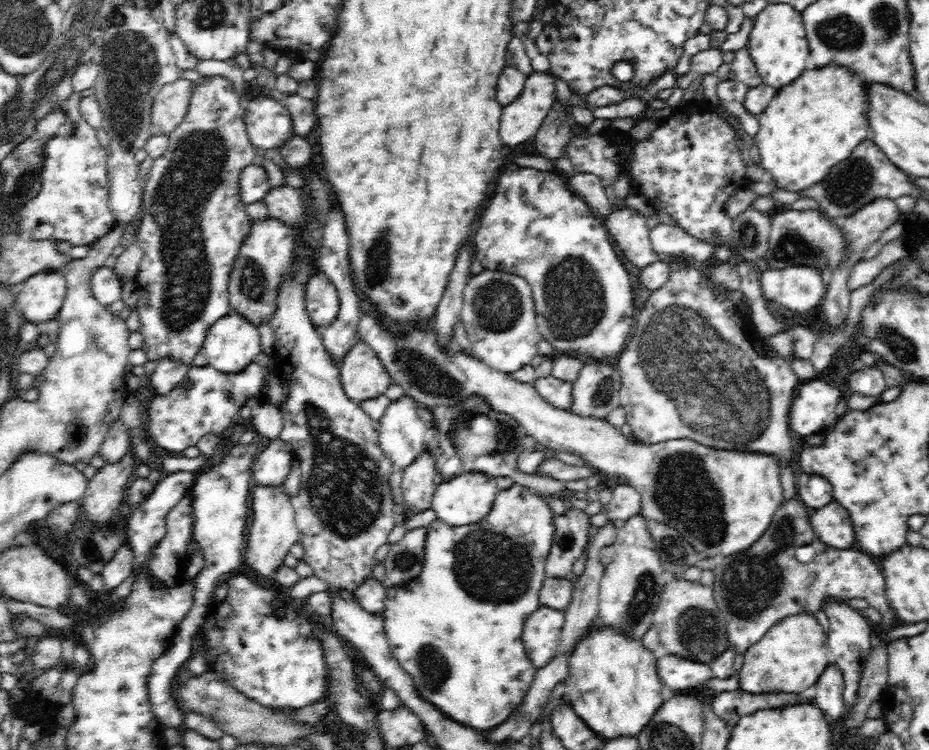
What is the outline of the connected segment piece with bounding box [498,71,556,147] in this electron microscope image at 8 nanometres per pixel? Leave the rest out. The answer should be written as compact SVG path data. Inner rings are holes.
M548 73L528 77L520 96L503 107L499 138L505 146L518 146L533 138L556 98L555 80Z

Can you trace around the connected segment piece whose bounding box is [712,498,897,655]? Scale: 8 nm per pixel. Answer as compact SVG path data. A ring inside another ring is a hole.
M799 498L785 500L773 515L770 528L753 547L734 555L734 558L721 558L712 570L715 574L714 598L720 616L726 620L728 640L736 654L742 654L782 620L821 610L834 599L864 597L882 614L882 625L892 624L897 617L886 596L885 573L878 564L859 549L836 549L824 545L813 529L811 516L812 510ZM807 545L813 546L816 554L810 562L799 562L795 551Z

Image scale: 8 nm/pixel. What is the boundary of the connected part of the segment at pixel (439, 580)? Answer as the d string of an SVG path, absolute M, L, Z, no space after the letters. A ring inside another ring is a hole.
M515 483L512 488L502 490L496 496L491 512L477 524L466 526L452 526L437 519L427 527L425 560L421 573L414 577L410 582L400 588L391 587L387 589L387 597L383 613L384 631L386 633L391 653L400 663L402 670L410 675L414 690L418 698L426 700L434 710L442 714L443 718L448 718L451 722L456 722L459 726L468 727L470 730L486 732L491 728L502 724L513 712L522 704L528 689L533 683L534 677L538 672L530 657L524 650L522 632L525 628L526 620L538 610L542 605L539 601L539 592L547 577L545 563L554 546L554 535L557 530L557 516L550 510L548 502L540 496L534 494L534 490L520 486Z

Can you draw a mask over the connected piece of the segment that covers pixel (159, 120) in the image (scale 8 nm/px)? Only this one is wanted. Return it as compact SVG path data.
M180 78L159 88L150 108L152 135L170 135L182 122L190 102L192 84L191 81Z

